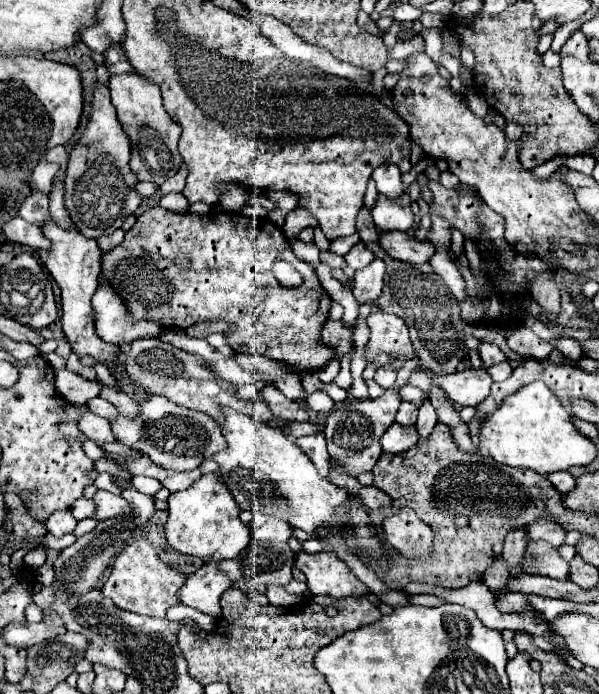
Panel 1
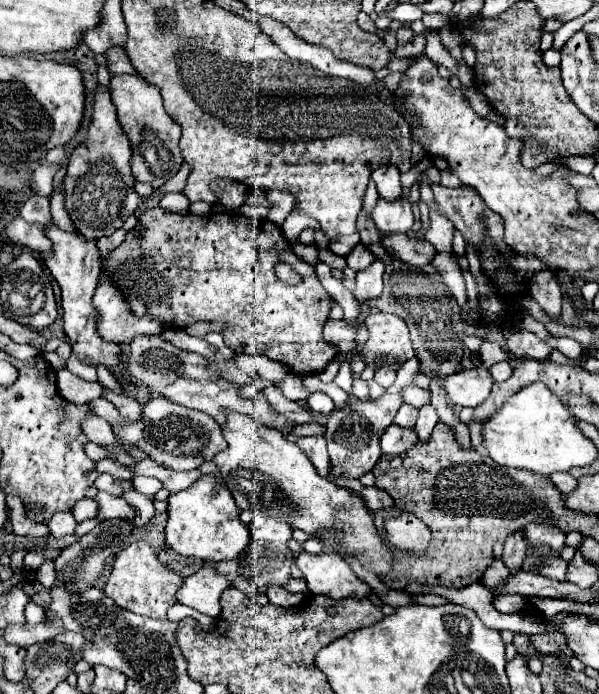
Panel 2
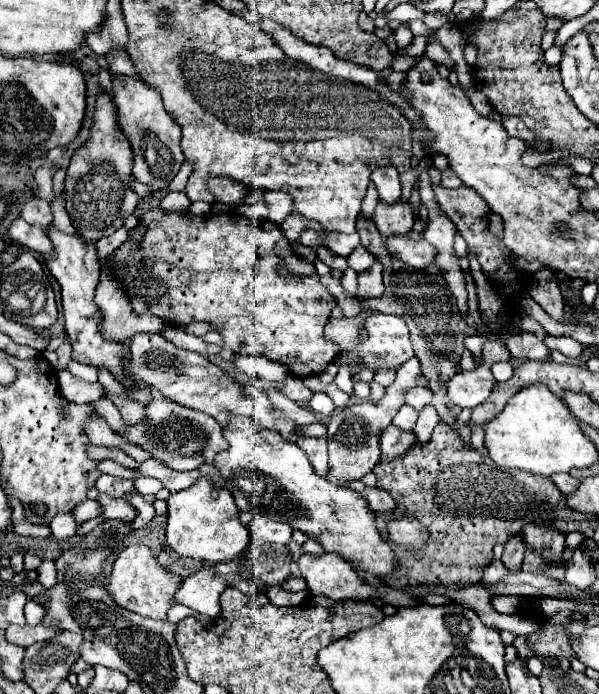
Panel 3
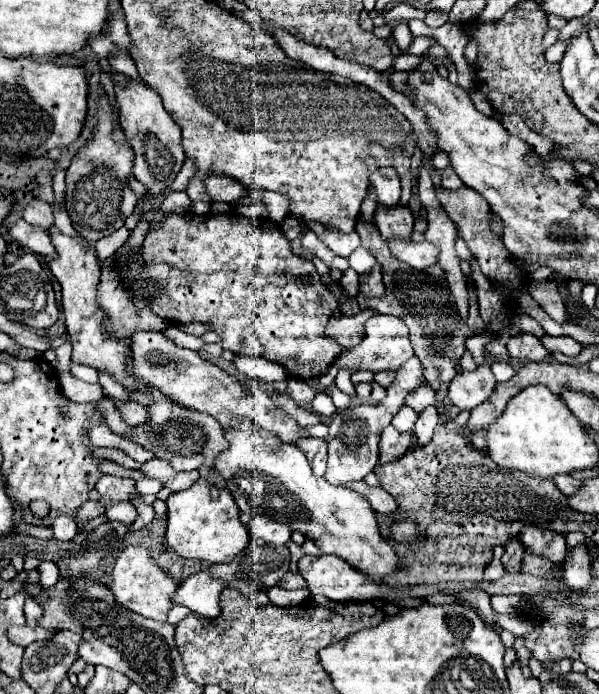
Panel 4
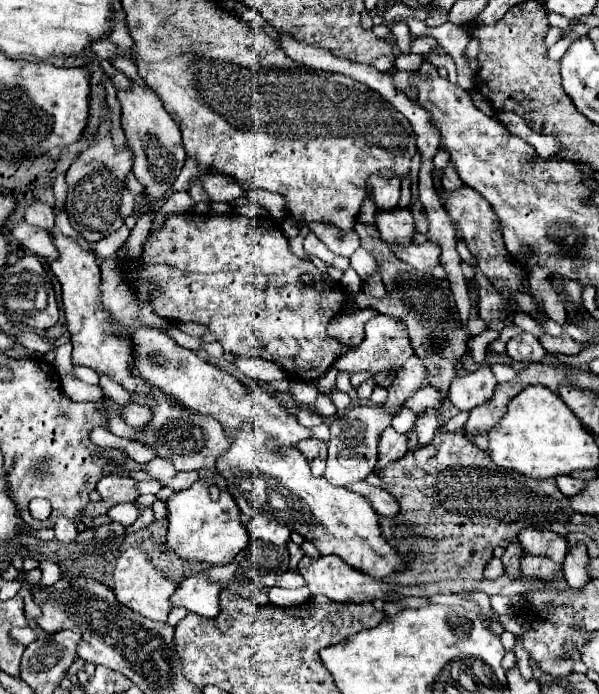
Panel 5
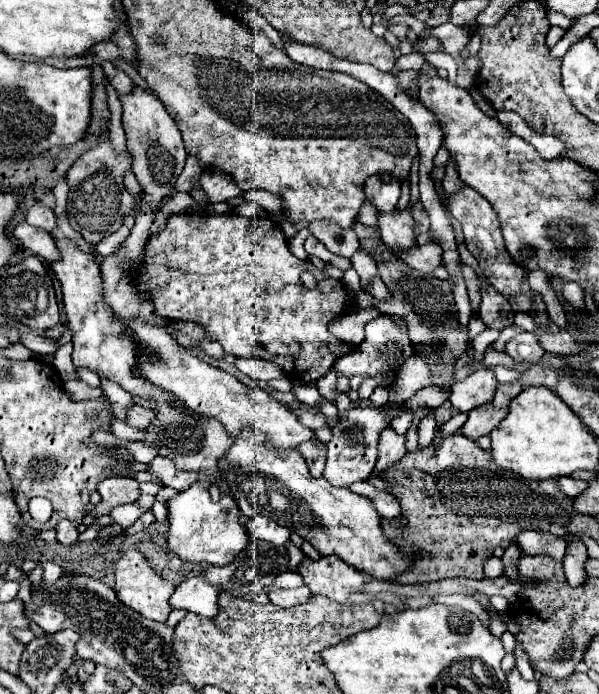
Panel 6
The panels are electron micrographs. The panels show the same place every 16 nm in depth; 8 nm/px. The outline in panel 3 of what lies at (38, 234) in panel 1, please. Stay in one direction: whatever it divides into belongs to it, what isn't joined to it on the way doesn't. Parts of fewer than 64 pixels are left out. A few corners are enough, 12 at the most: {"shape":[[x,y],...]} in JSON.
{"shape":[[18,218],[8,228],[14,242],[52,256],[46,230]]}

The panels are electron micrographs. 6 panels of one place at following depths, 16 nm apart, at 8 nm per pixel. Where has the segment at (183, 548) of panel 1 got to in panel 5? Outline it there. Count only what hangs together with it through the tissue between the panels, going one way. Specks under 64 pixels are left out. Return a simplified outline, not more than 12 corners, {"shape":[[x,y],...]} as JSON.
{"shape":[[198,480],[168,502],[168,548],[230,564],[248,532],[228,492]]}

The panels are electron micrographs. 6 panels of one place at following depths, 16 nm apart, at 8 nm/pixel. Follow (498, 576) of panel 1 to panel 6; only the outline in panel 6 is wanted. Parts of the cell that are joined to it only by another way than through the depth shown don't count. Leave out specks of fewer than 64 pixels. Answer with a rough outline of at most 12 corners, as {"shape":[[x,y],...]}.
{"shape":[[490,556],[484,562],[484,576],[498,578],[502,572],[500,558]]}

